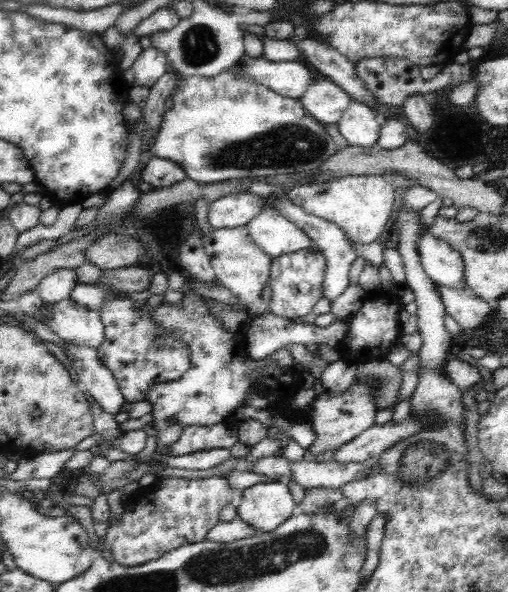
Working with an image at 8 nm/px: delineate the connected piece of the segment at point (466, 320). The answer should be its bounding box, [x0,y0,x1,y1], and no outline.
[434,283,492,331]

